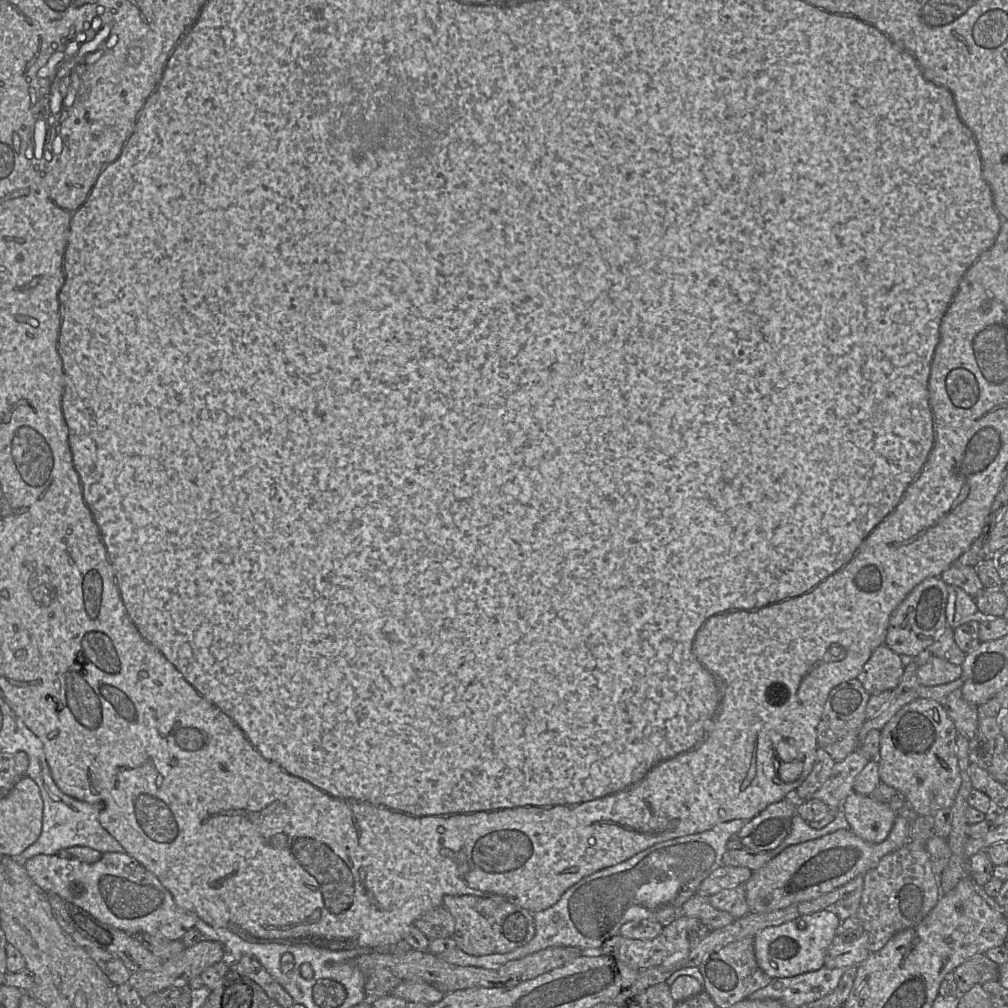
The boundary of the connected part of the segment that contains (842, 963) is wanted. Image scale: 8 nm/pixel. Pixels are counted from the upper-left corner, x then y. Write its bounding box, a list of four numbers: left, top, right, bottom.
[824,931,869,969]

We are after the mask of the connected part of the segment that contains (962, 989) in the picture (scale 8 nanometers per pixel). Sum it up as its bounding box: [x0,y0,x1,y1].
[955,954,1000,994]

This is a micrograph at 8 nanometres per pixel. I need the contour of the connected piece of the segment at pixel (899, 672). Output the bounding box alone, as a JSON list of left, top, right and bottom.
[857,644,904,695]

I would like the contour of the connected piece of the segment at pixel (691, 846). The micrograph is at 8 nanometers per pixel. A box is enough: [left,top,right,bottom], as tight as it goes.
[438,819,749,969]

